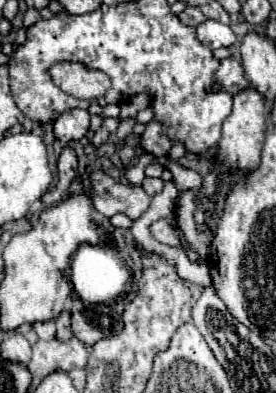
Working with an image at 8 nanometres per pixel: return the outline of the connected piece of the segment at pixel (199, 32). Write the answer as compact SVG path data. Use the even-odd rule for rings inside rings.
M206 20L206 22L202 22L202 24L196 28L196 36L198 36L198 40L200 40L206 48L210 48L210 50L216 50L216 48L220 48L220 46L230 46L230 44L234 44L234 40L236 40L236 36L234 36L234 32L230 30L230 26L220 24L220 22L216 22L216 20Z

